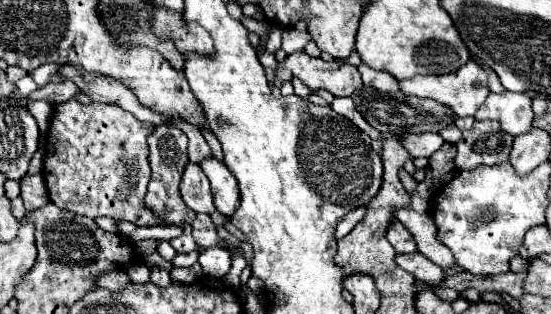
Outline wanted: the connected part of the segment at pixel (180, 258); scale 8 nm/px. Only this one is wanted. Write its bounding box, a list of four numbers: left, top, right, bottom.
[173,251,199,267]

